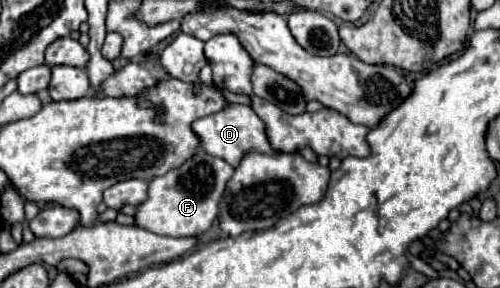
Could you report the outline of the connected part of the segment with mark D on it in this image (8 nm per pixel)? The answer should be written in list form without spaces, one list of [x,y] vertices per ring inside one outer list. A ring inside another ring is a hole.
[[[230,104],[224,110],[210,114],[202,120],[196,120],[192,124],[194,132],[200,138],[200,146],[206,154],[210,156],[218,156],[222,160],[226,160],[228,164],[232,164],[234,168],[242,162],[246,152],[262,152],[262,154],[280,154],[278,150],[274,150],[270,146],[268,134],[266,134],[266,124],[258,118],[258,114],[254,114],[254,110],[250,110],[250,106],[242,106],[242,104]]]

